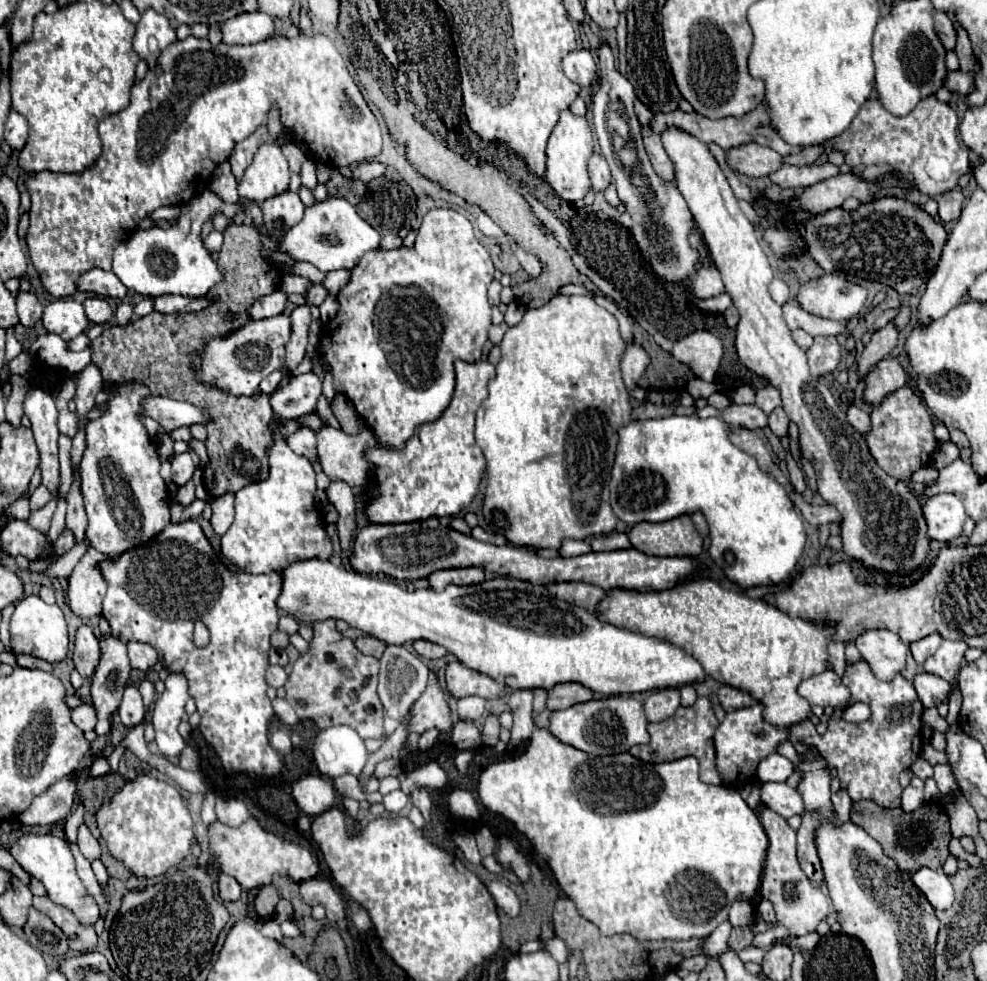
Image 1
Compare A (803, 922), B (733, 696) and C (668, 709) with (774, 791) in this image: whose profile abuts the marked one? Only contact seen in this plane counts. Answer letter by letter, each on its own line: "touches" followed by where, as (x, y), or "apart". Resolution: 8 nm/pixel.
A: touches (775, 812)
B: apart
C: apart

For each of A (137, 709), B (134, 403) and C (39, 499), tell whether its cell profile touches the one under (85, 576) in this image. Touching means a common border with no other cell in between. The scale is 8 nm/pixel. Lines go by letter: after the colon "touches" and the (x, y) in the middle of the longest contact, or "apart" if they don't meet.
A: apart
B: touches (101, 551)
C: apart

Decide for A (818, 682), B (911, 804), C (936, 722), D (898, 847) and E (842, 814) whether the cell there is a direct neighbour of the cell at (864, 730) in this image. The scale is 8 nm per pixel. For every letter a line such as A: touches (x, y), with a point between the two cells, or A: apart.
A: touches (849, 694)
B: touches (900, 796)
C: touches (921, 718)
D: touches (876, 803)
E: touches (847, 792)

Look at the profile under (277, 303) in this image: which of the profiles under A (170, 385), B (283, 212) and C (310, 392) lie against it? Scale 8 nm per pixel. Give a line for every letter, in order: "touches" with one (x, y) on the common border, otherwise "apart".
A: touches (257, 299)
B: apart
C: apart

